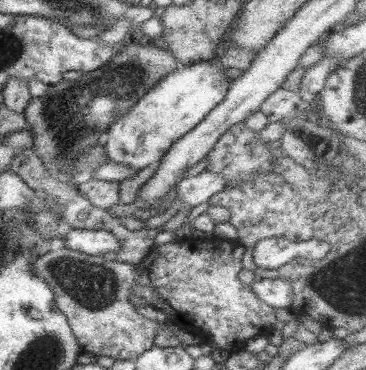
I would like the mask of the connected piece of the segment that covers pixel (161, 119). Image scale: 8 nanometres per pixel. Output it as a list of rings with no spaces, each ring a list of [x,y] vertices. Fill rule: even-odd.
[[[204,61],[179,65],[174,71],[164,75],[136,104],[120,114],[114,114],[103,144],[106,161],[138,171],[160,161],[172,142],[186,131],[192,130],[224,99],[231,82],[227,79],[222,66]]]

